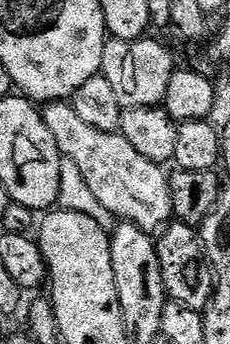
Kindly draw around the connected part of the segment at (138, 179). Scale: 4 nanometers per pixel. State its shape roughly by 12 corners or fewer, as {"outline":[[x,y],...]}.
{"outline":[[72,104],[43,116],[106,214],[148,235],[174,220],[160,168],[104,161],[103,134]]}

